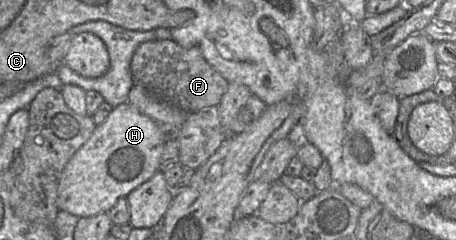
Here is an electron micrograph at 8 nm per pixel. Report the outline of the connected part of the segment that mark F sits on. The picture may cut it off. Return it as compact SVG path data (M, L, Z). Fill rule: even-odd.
M171 39L140 44L132 56L130 69L134 85L145 88L156 98L188 113L217 106L229 85L229 82L207 63L199 49L184 48Z

